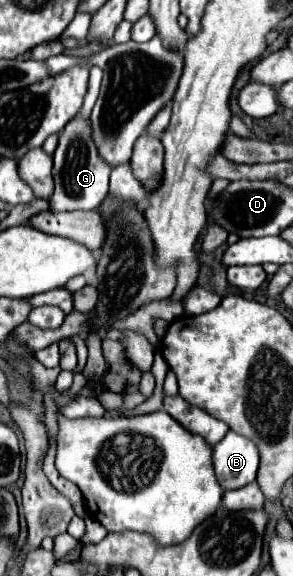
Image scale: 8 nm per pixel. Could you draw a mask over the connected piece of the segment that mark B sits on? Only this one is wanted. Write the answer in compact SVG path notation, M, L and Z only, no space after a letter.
M229 430L227 436L213 446L213 468L225 492L243 488L257 478L259 450L253 440Z

